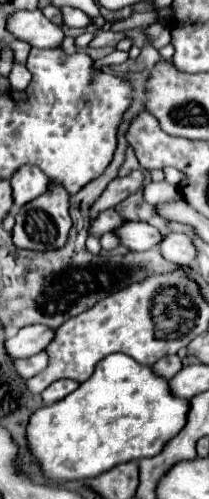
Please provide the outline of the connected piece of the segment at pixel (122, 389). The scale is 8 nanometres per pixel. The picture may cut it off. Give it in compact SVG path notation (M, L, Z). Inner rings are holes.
M114 353L104 357L96 365L92 377L84 381L74 393L32 413L26 437L32 455L38 459L44 475L50 481L92 479L120 463L158 455L164 445L184 429L188 411L190 401L172 395L166 377L158 377L150 365L142 365L128 355Z

